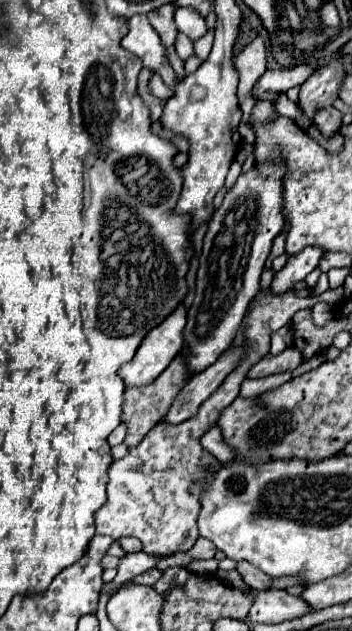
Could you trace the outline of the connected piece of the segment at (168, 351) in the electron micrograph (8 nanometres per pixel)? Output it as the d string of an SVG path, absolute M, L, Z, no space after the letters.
M179 303L173 309L173 313L163 319L163 323L159 323L157 327L153 327L149 331L149 335L145 335L145 339L141 341L135 357L129 363L125 363L121 367L121 371L119 371L119 375L125 379L127 385L137 385L137 387L139 385L149 385L169 367L169 363L175 359L175 355L183 349L183 343L185 343L183 341L185 323L187 323L187 311L185 311L185 305Z

